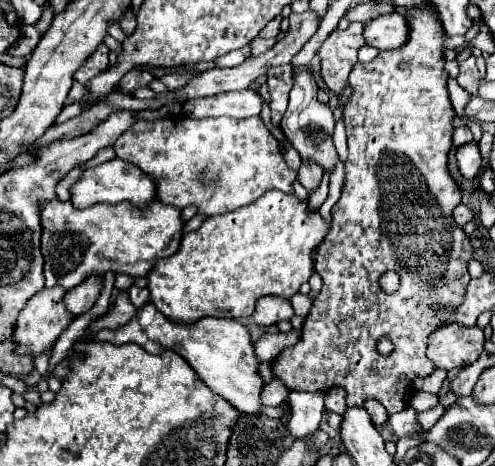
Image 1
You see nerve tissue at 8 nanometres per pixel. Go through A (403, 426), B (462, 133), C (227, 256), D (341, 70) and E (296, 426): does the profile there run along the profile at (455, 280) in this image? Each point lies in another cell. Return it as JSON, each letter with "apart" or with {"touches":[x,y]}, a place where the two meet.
{"A":{"touches":[400,411]},"B":{"touches":[452,137]},"C":{"touches":[324,237]},"D":{"touches":[350,72]},"E":{"touches":[307,391]}}

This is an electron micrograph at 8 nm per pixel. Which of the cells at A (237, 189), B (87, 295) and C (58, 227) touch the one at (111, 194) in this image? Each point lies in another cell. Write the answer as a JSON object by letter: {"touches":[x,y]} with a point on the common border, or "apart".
{"A":{"touches":[142,172]},"B":"apart","C":{"touches":[112,203]}}

